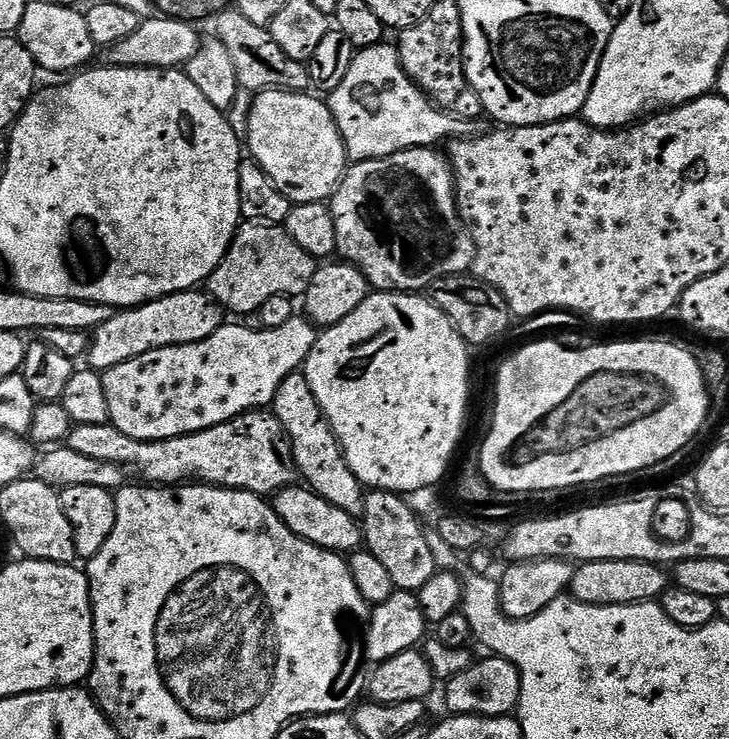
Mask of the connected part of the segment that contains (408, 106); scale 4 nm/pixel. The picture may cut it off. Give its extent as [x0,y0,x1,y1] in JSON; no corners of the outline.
[326,42,470,162]

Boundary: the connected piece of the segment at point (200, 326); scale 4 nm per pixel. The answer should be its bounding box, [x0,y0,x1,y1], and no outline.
[86,291,225,374]

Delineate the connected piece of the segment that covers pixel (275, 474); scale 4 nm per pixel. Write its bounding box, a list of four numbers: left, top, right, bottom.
[66,410,298,498]

